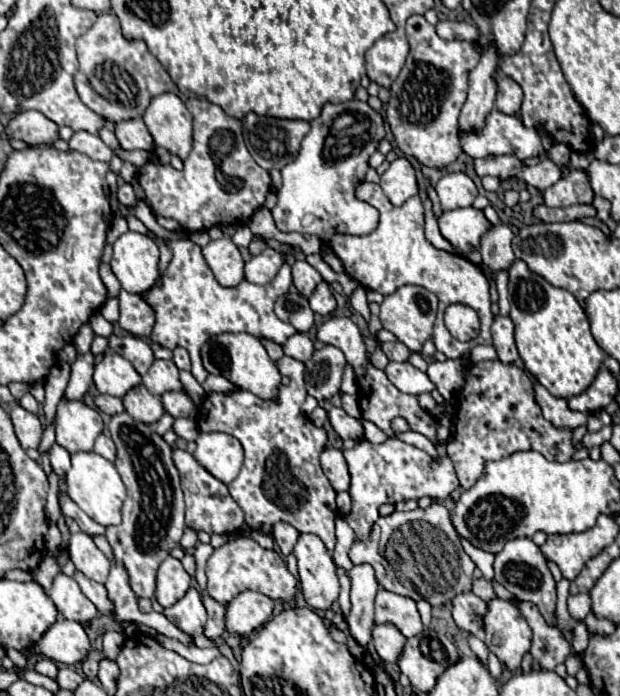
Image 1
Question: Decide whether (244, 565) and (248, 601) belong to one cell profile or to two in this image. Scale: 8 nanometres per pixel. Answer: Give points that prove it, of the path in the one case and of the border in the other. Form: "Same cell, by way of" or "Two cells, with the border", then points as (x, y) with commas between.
Two cells, with the border (225, 606), (234, 597), (247, 590), (262, 593), (262, 595), (266, 595), (266, 597), (273, 599), (275, 602)

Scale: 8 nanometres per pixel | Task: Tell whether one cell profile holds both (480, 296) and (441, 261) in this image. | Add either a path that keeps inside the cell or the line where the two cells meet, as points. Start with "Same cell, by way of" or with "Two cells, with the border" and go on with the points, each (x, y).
Same cell, by way of (459, 276)

